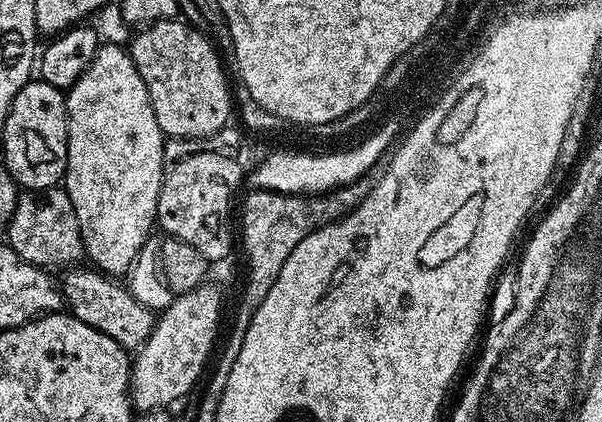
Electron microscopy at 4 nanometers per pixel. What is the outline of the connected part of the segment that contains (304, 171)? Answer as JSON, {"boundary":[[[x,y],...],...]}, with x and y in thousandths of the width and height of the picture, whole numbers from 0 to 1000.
{"boundary":[[[661,301],[646,310],[621,303],[596,341],[570,358],[553,358],[533,367],[500,363],[497,358],[460,358],[444,370],[412,408],[410,434],[419,450],[473,455],[477,460],[538,460],[576,434],[586,434],[611,412],[636,363],[651,351],[664,322]]]}

